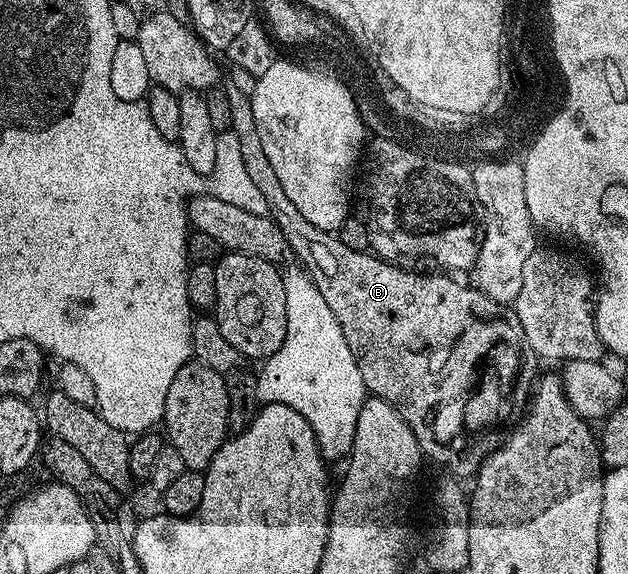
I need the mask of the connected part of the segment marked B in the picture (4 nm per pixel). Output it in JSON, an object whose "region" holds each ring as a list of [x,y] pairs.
{"region":[[[226,77],[222,78],[221,88],[229,99],[229,106],[232,112],[230,132],[234,133],[237,139],[241,167],[248,173],[249,179],[253,179],[253,184],[257,186],[257,191],[261,191],[261,195],[265,195],[267,213],[285,235],[290,252],[292,254],[295,252],[299,256],[299,261],[303,264],[300,266],[311,276],[313,283],[317,283],[317,291],[321,291],[321,295],[325,295],[325,303],[329,303],[329,311],[333,311],[337,323],[341,323],[343,334],[349,343],[349,351],[353,351],[353,359],[361,371],[363,386],[367,389],[368,394],[382,397],[383,400],[388,401],[403,416],[405,423],[413,431],[420,450],[426,456],[428,453],[437,464],[448,465],[453,472],[470,478],[479,472],[479,466],[483,464],[485,453],[484,450],[481,451],[479,448],[482,447],[483,440],[486,439],[491,425],[497,424],[498,421],[507,421],[510,417],[516,416],[515,418],[518,418],[526,410],[531,400],[535,382],[541,373],[541,368],[539,369],[541,358],[538,353],[533,351],[533,347],[529,347],[529,339],[525,339],[525,327],[521,327],[521,319],[517,319],[514,308],[489,299],[489,295],[485,295],[481,290],[475,288],[474,284],[467,283],[467,285],[462,285],[461,282],[454,281],[451,278],[454,276],[448,275],[443,271],[435,271],[439,273],[406,273],[405,270],[399,269],[403,267],[390,261],[384,261],[382,257],[376,257],[374,252],[362,253],[361,251],[353,251],[353,247],[345,247],[345,243],[341,243],[335,233],[326,233],[317,227],[313,227],[313,223],[309,223],[309,219],[305,219],[305,215],[301,215],[301,211],[297,211],[297,207],[293,207],[292,201],[289,200],[289,195],[285,195],[281,182],[277,180],[277,174],[273,171],[273,166],[271,166],[269,158],[265,155],[265,146],[261,144],[261,134],[257,131],[257,119],[253,119],[253,107],[251,106],[250,96],[245,92],[245,89],[243,93],[242,87],[233,78]]]}

